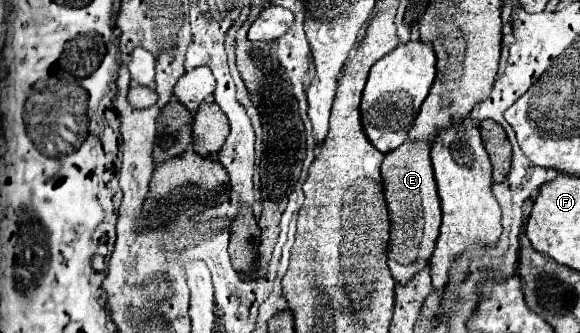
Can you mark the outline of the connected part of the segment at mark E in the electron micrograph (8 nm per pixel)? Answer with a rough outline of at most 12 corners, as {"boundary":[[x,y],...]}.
{"boundary":[[429,143],[381,165],[387,263],[399,285],[429,265],[441,207]]}

